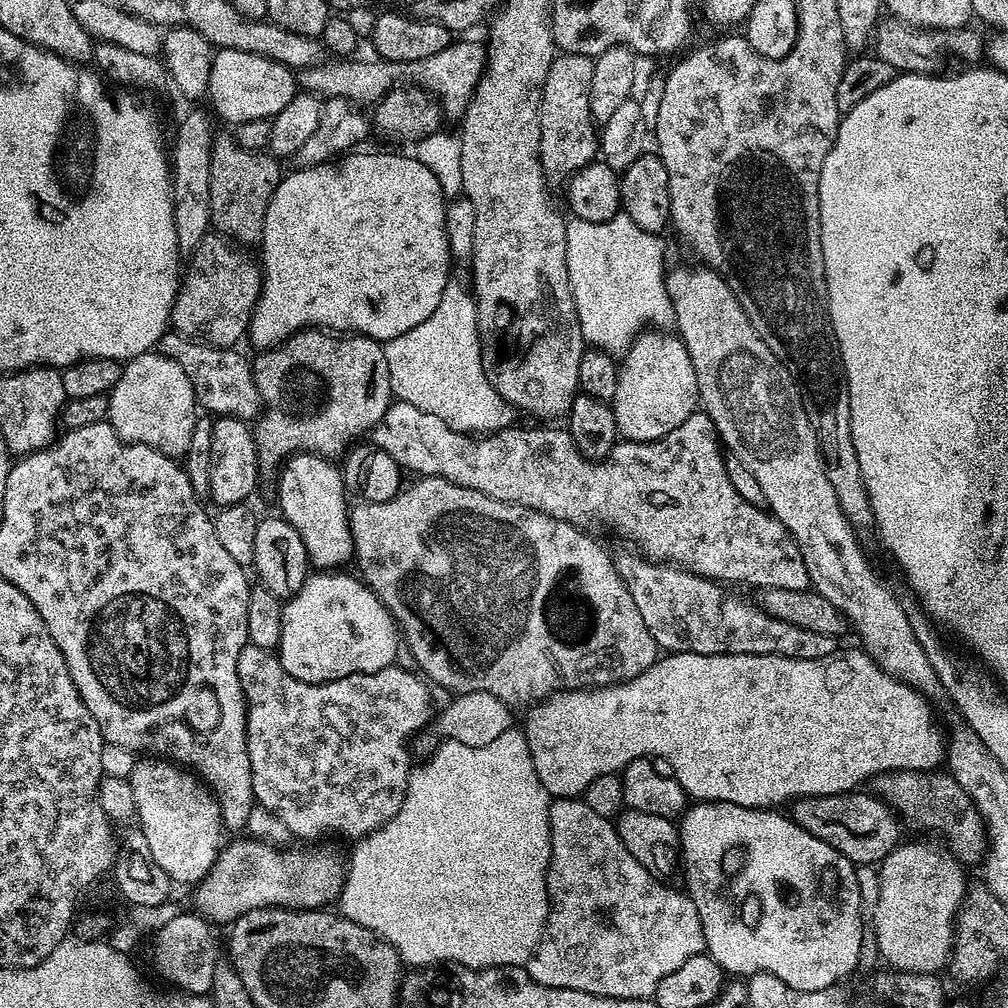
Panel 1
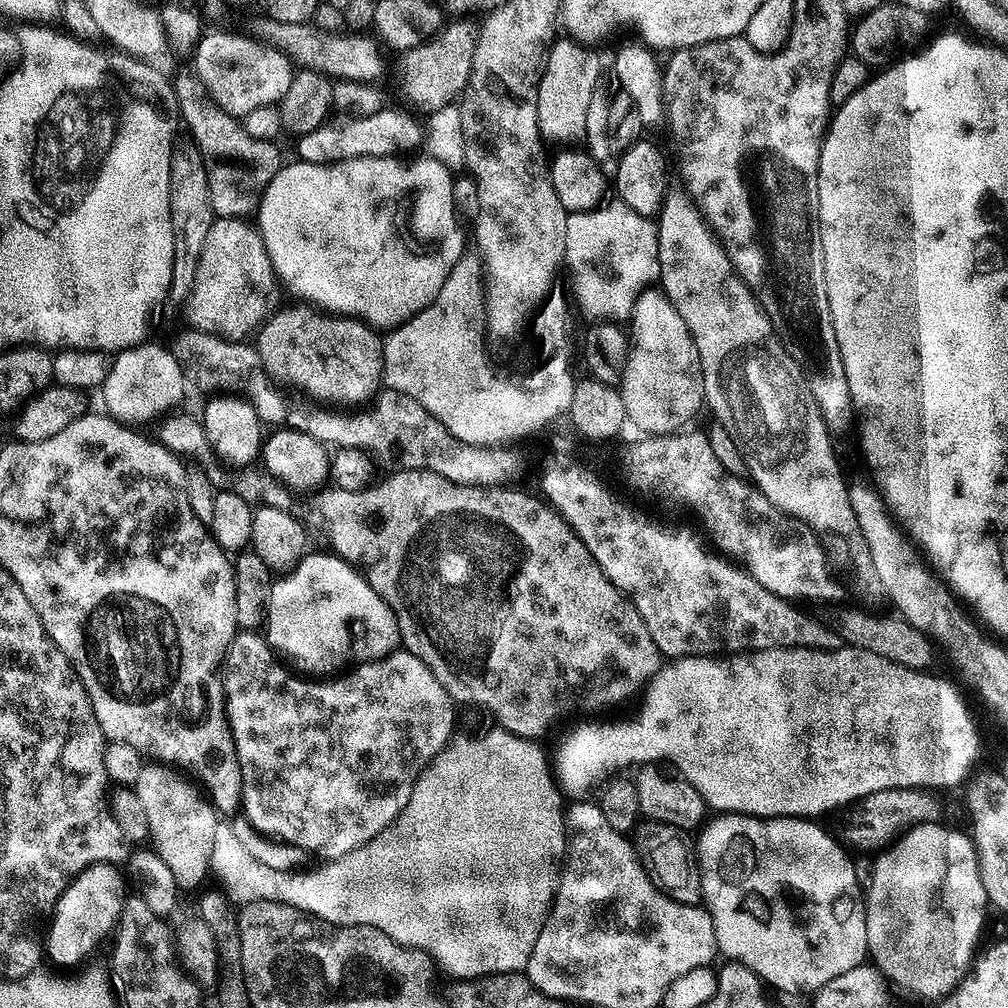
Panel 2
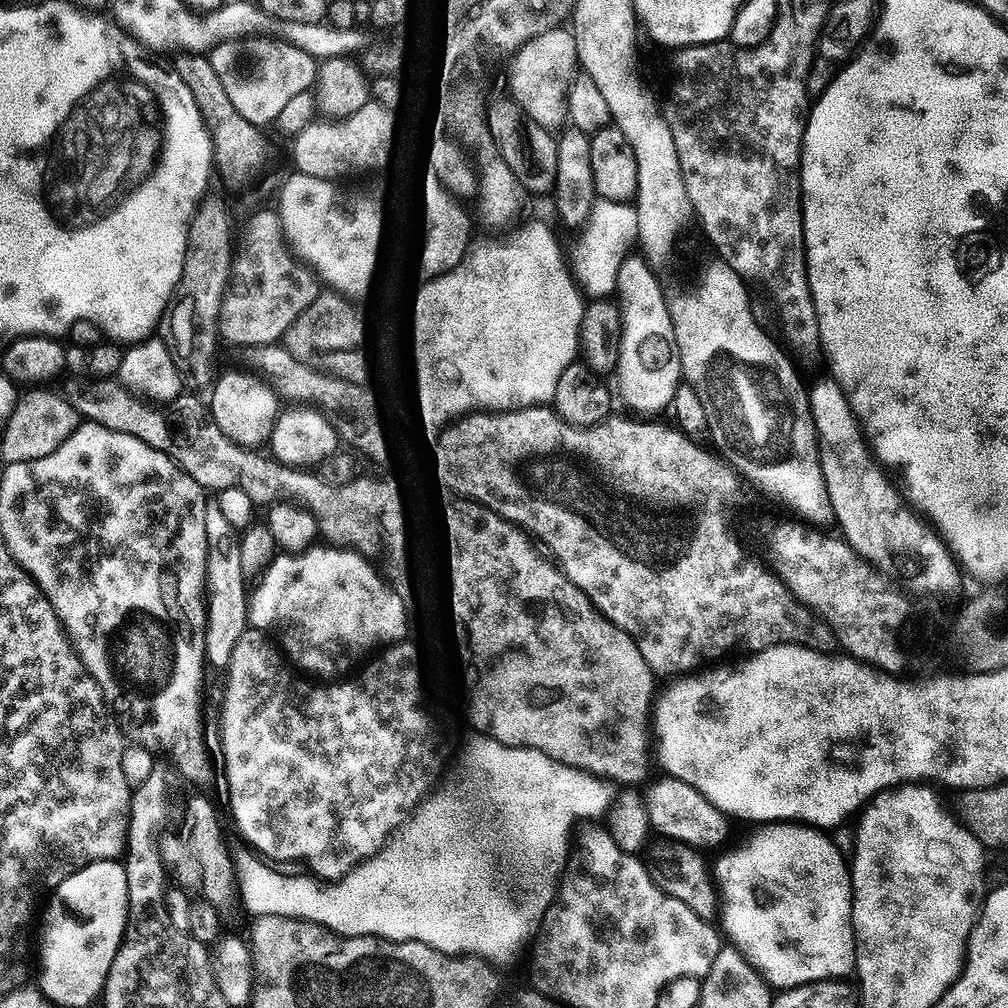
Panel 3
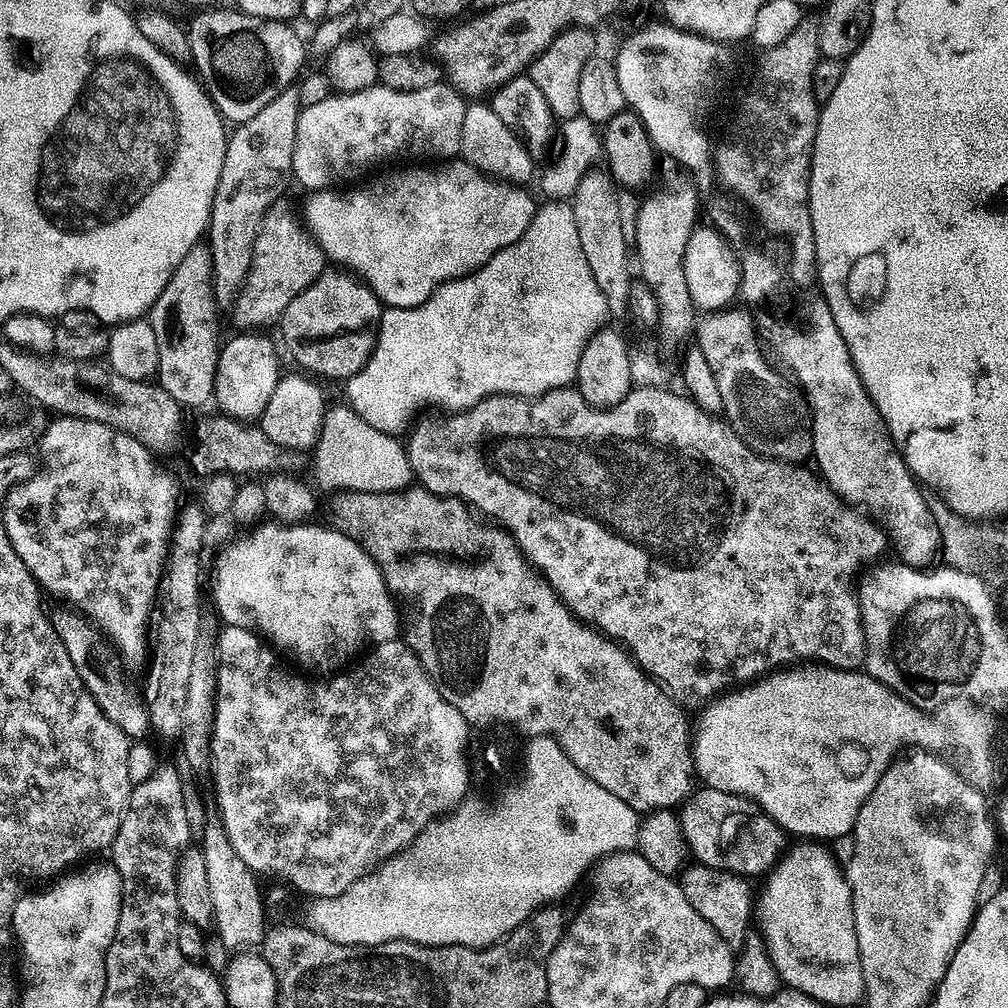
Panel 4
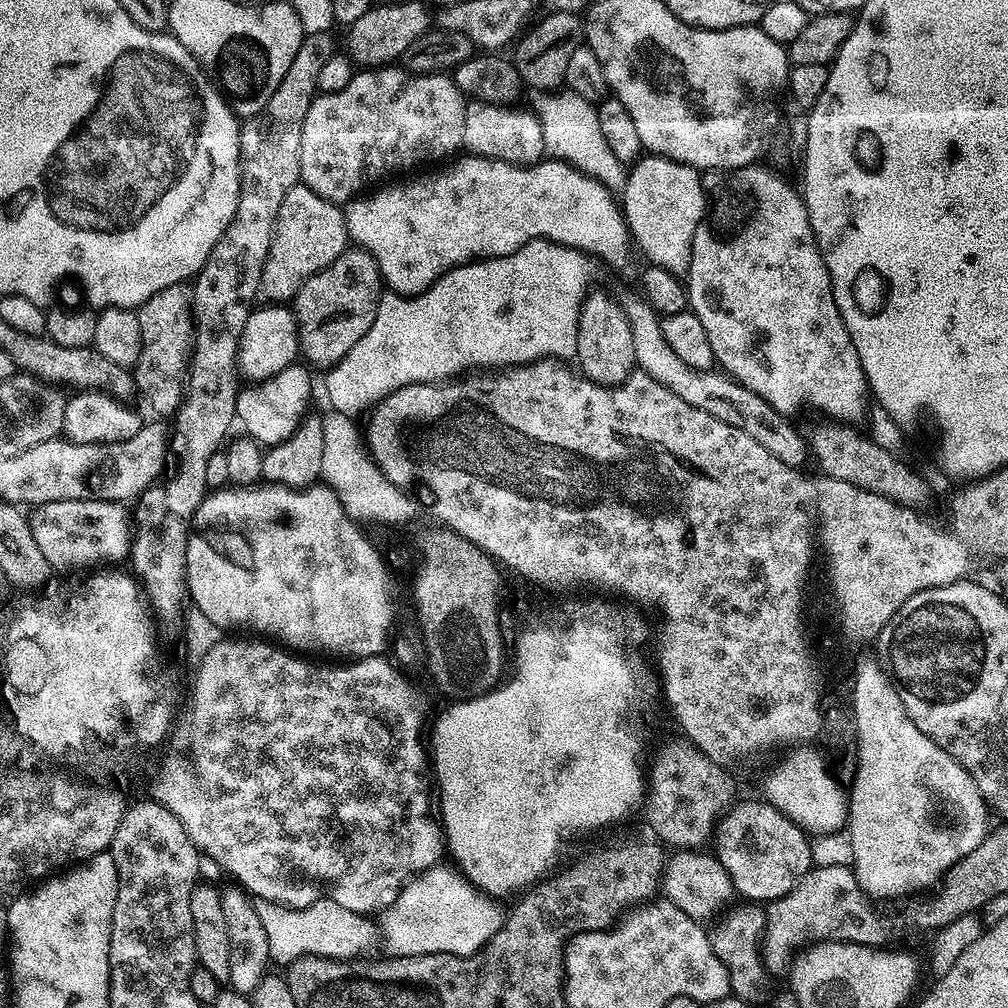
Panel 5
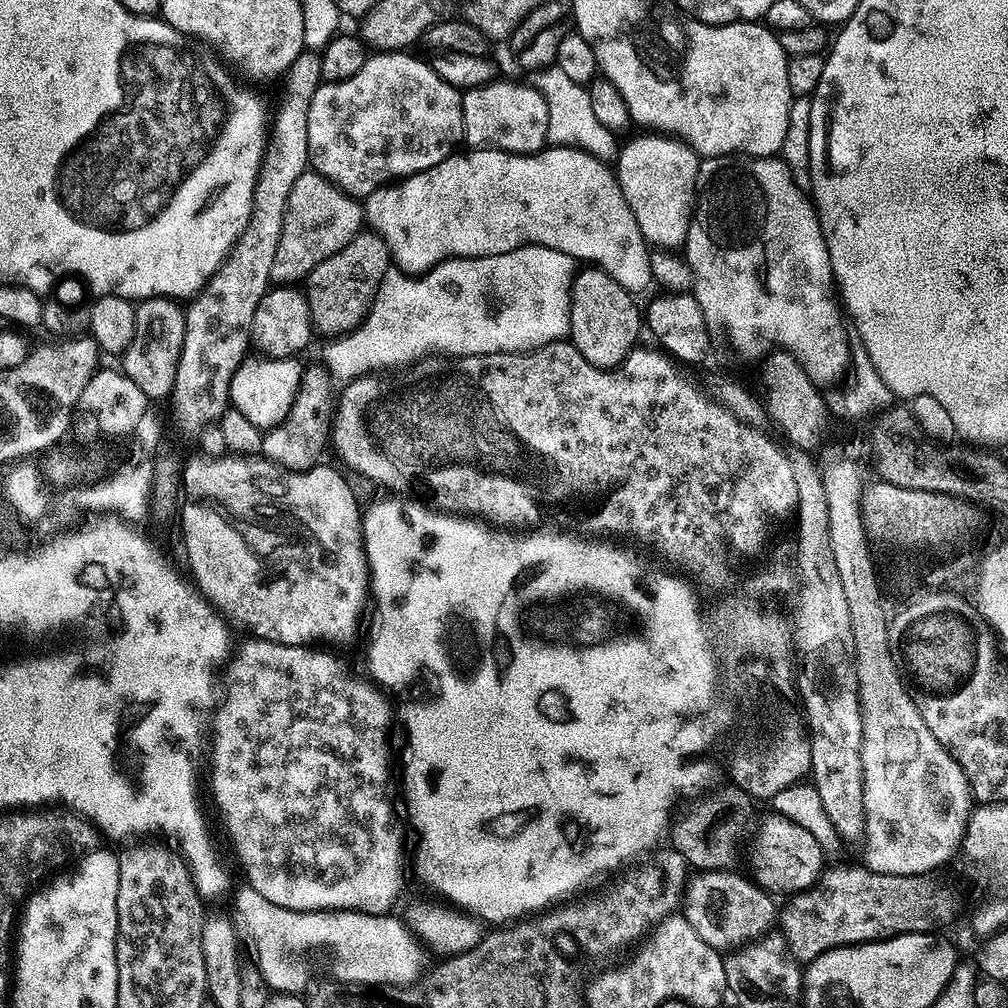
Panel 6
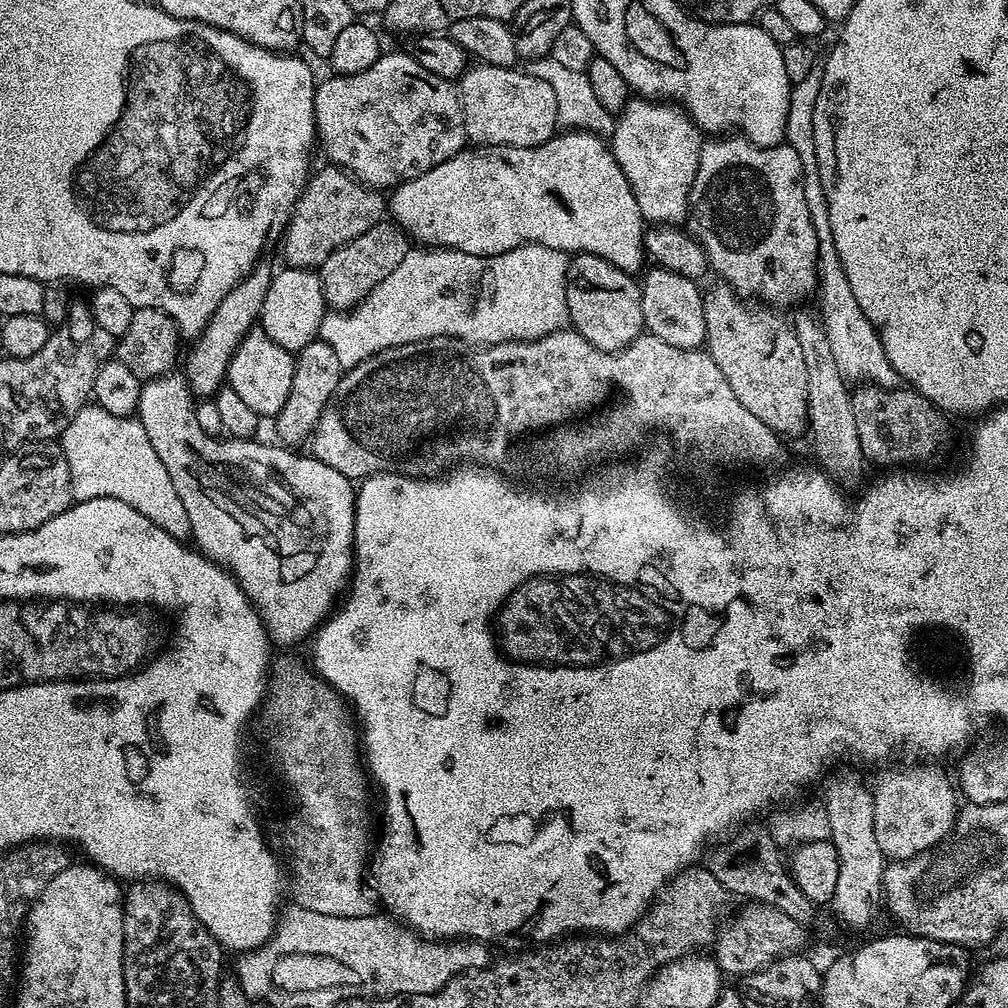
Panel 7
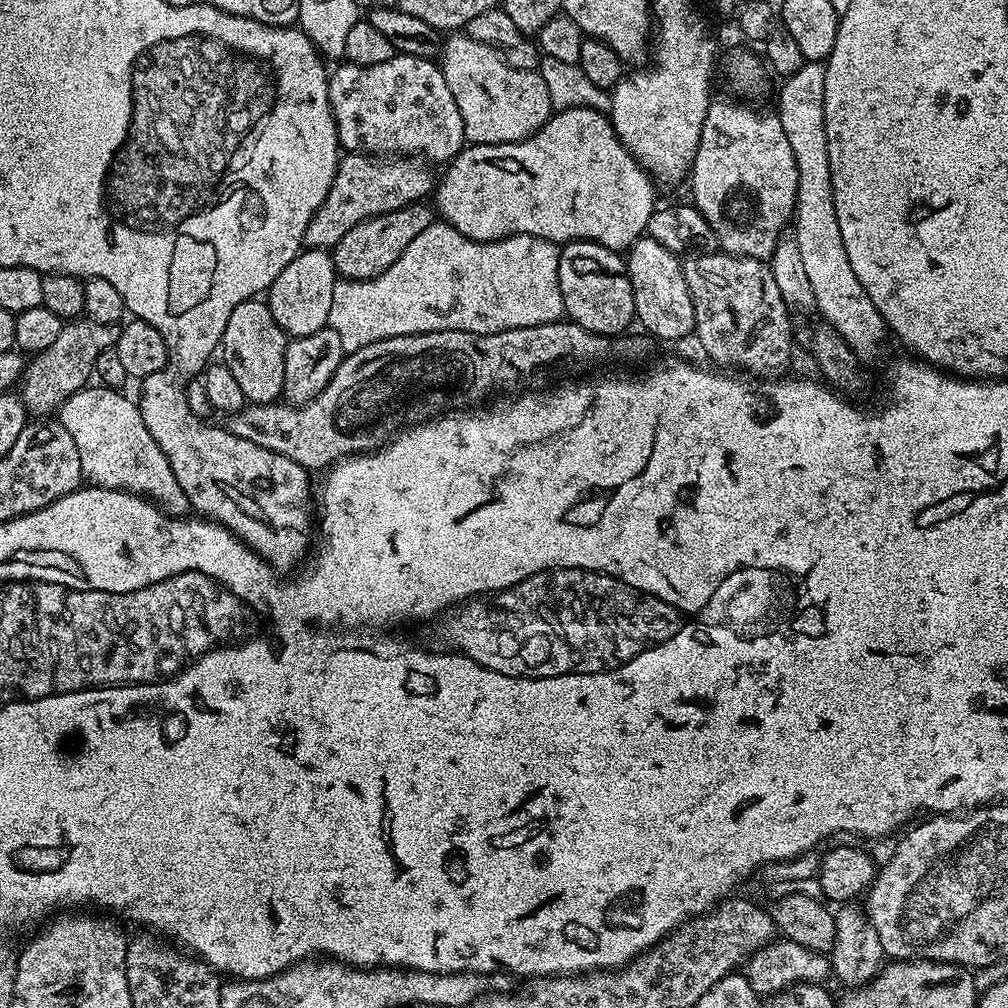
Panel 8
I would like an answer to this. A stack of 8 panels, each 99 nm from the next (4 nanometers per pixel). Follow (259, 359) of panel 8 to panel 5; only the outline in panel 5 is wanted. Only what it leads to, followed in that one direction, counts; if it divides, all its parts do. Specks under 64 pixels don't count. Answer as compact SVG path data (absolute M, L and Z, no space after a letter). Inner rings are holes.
M297 362L259 382L241 387L236 394L236 419L249 437L261 446L280 444L290 438L298 426L309 415L308 403L312 400L312 376L303 363Z

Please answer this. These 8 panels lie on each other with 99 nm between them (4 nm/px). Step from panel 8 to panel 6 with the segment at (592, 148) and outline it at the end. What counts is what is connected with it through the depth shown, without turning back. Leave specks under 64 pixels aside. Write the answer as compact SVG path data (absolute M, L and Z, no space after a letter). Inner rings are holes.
M545 146L538 152L531 154L517 154L503 152L497 148L472 148L471 150L457 151L447 156L438 166L425 172L415 172L413 176L403 177L399 182L388 182L375 188L369 196L363 197L362 207L367 227L386 242L391 263L400 271L410 276L418 276L429 272L444 260L461 260L462 258L478 258L479 256L493 256L506 254L515 248L523 248L525 244L541 244L550 250L558 250L562 254L570 254L578 262L587 262L589 265L601 268L618 286L633 294L641 294L647 288L653 287L650 274L650 258L652 252L647 240L644 239L642 230L638 230L638 222L634 218L634 210L630 210L630 202L626 202L626 194L622 194L622 186L616 181L615 171L607 163L592 157L590 153L578 148Z

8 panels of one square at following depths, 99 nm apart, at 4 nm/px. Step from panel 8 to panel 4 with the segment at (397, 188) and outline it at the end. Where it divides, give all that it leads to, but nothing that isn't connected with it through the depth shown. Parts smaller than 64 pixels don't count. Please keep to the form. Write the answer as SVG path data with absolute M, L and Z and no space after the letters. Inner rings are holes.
M288 198L275 200L264 215L260 233L254 242L254 254L250 262L248 277L236 295L234 311L239 327L244 330L264 330L267 324L275 325L280 316L324 272L326 257L321 241L307 227L300 225L292 213ZM305 228L305 229L304 229Z

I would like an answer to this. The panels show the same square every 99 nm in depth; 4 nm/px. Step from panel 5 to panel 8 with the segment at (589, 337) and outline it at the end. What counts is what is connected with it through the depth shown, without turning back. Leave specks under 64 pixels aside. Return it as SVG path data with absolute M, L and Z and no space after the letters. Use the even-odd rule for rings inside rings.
M573 240L560 248L558 282L567 319L598 336L615 338L627 333L636 320L634 290L625 257L598 242Z

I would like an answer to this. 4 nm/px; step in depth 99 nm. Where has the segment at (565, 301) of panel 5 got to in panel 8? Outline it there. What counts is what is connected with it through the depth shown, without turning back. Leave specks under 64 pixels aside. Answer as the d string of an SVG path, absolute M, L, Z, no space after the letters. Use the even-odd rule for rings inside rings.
M434 222L382 274L369 280L337 279L334 302L330 302L328 327L338 334L345 353L362 350L374 342L419 332L462 330L474 334L498 334L522 326L542 326L565 315L558 282L560 248L537 236L507 236L505 240L478 242L458 234L454 226Z

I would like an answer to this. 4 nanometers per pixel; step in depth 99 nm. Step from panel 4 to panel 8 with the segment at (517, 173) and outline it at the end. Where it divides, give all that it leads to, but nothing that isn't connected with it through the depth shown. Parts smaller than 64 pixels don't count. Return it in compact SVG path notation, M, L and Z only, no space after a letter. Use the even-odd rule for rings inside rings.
M452 34L443 41L442 55L438 63L444 69L446 86L458 102L458 114L462 114L464 138L468 144L513 144L533 136L554 114L550 90L539 71L518 70L504 61L497 48L486 46L486 42L474 42L467 34Z

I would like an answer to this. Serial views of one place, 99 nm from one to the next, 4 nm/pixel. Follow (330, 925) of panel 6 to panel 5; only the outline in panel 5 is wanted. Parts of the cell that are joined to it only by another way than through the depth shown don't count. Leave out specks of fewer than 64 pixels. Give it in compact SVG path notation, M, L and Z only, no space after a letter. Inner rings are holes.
M318 899L304 908L290 908L270 900L253 901L265 927L272 960L286 966L300 956L317 955L332 959L355 959L375 935L375 927L363 913L348 910L332 899Z

